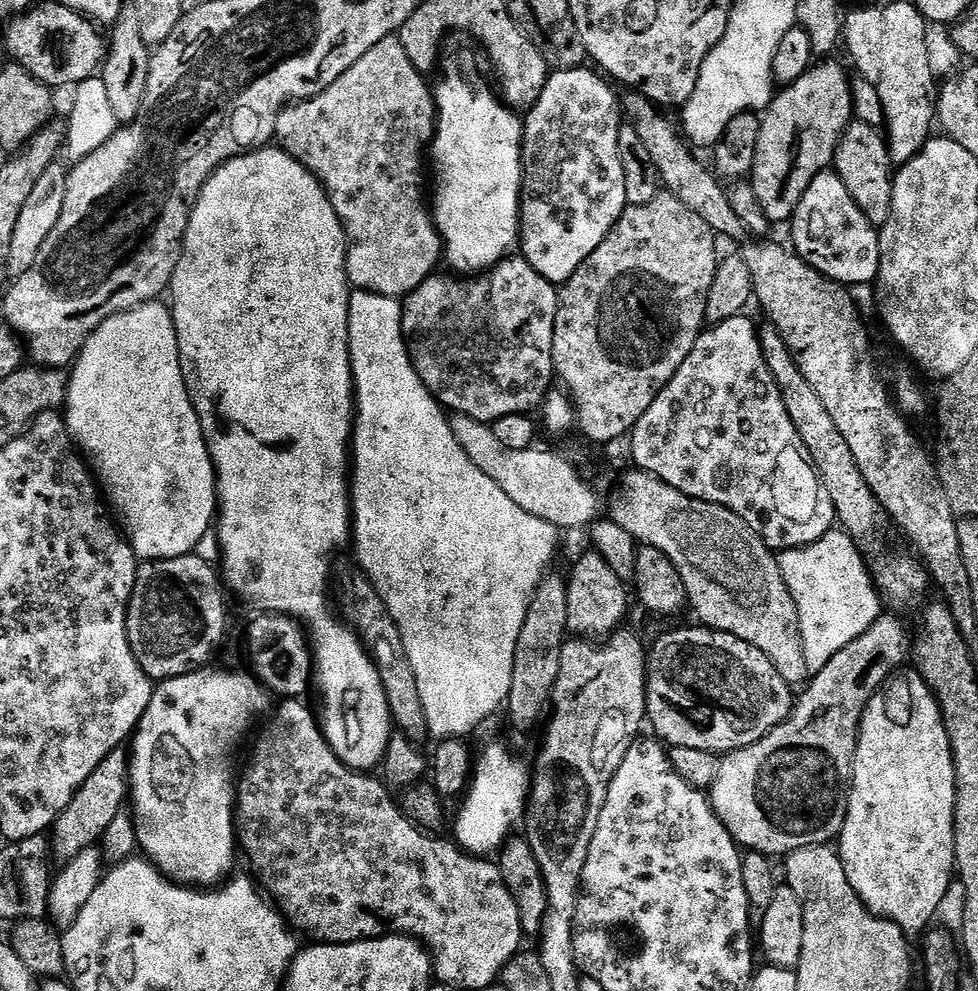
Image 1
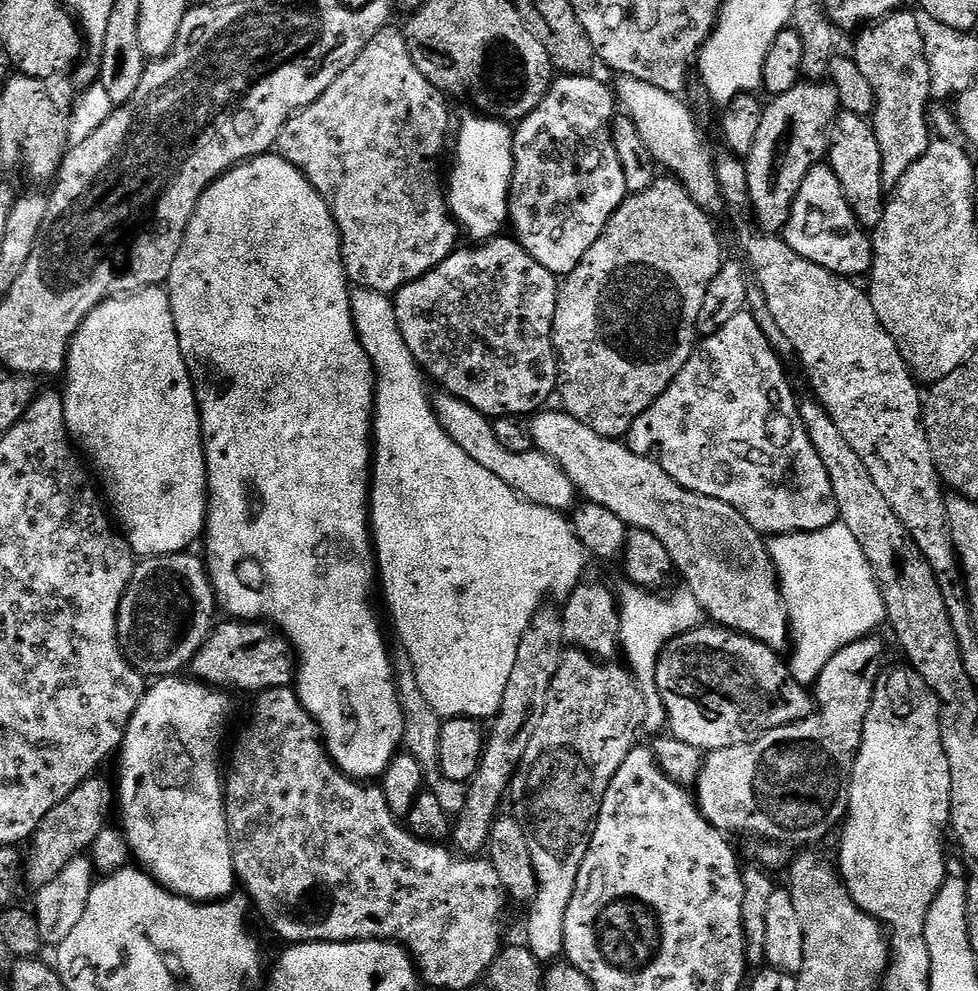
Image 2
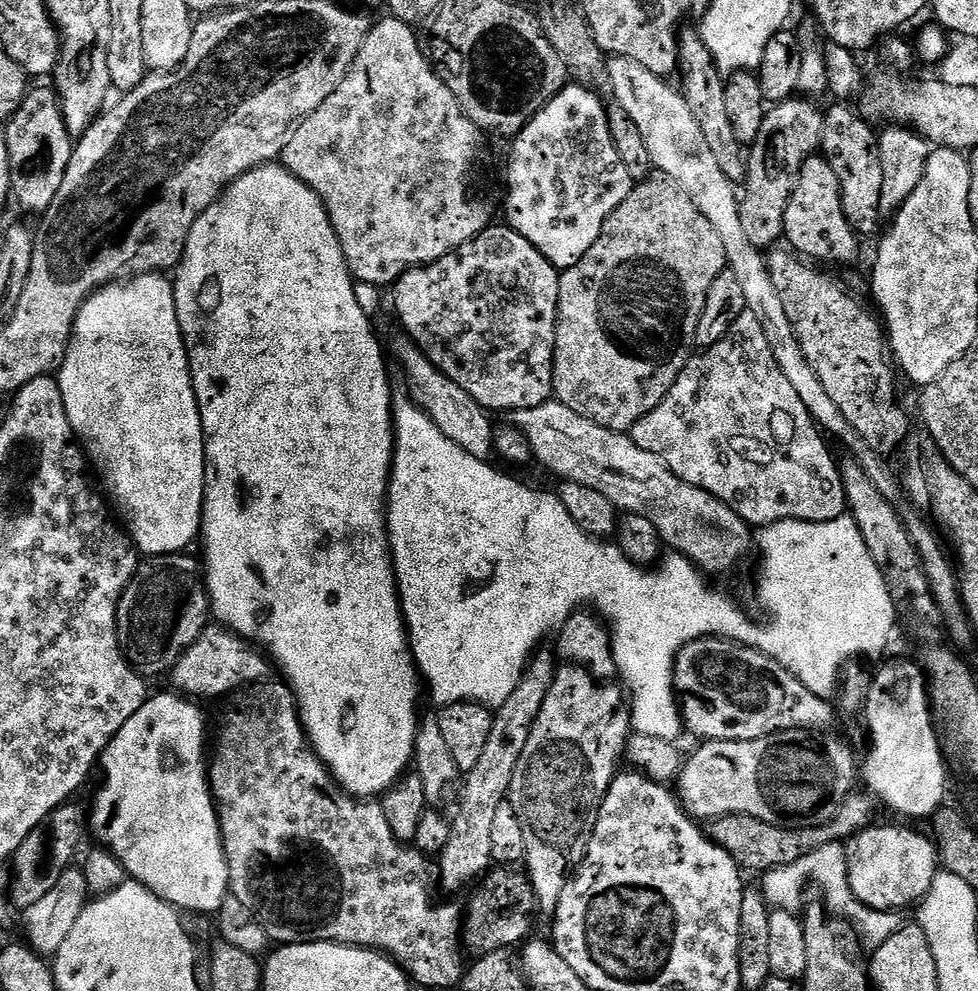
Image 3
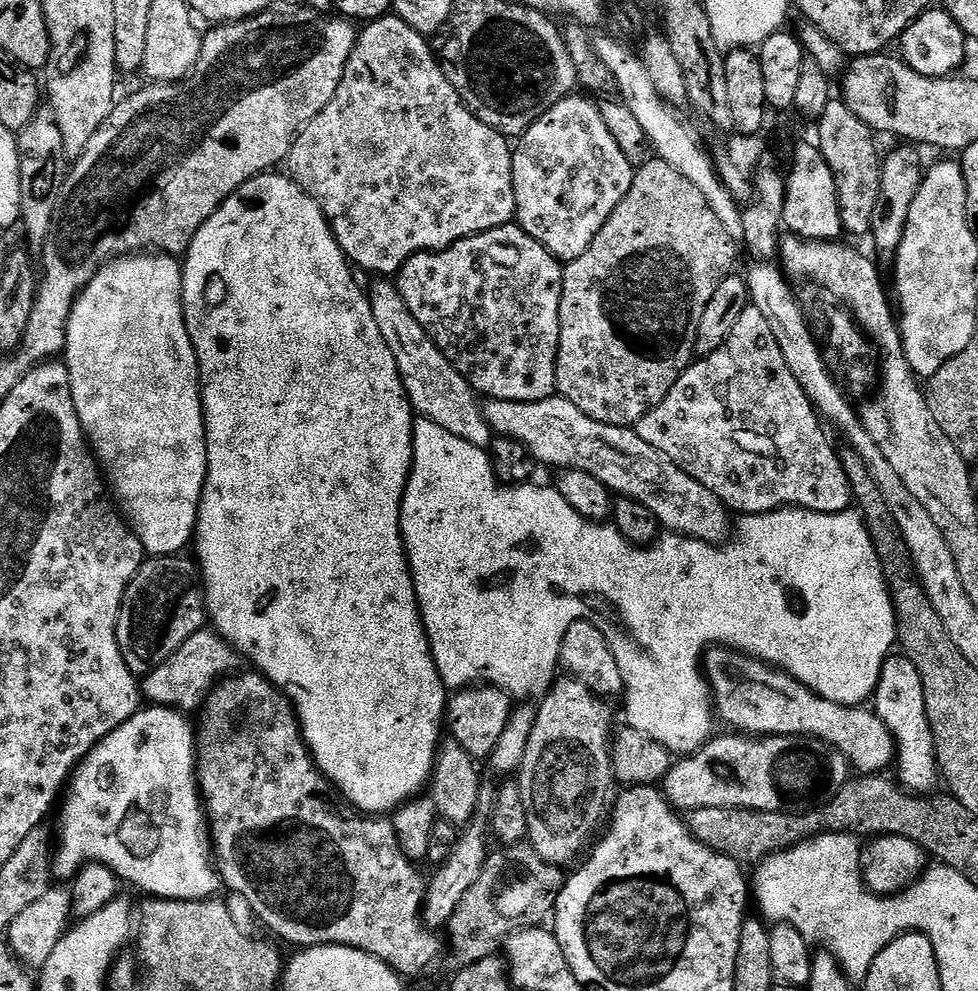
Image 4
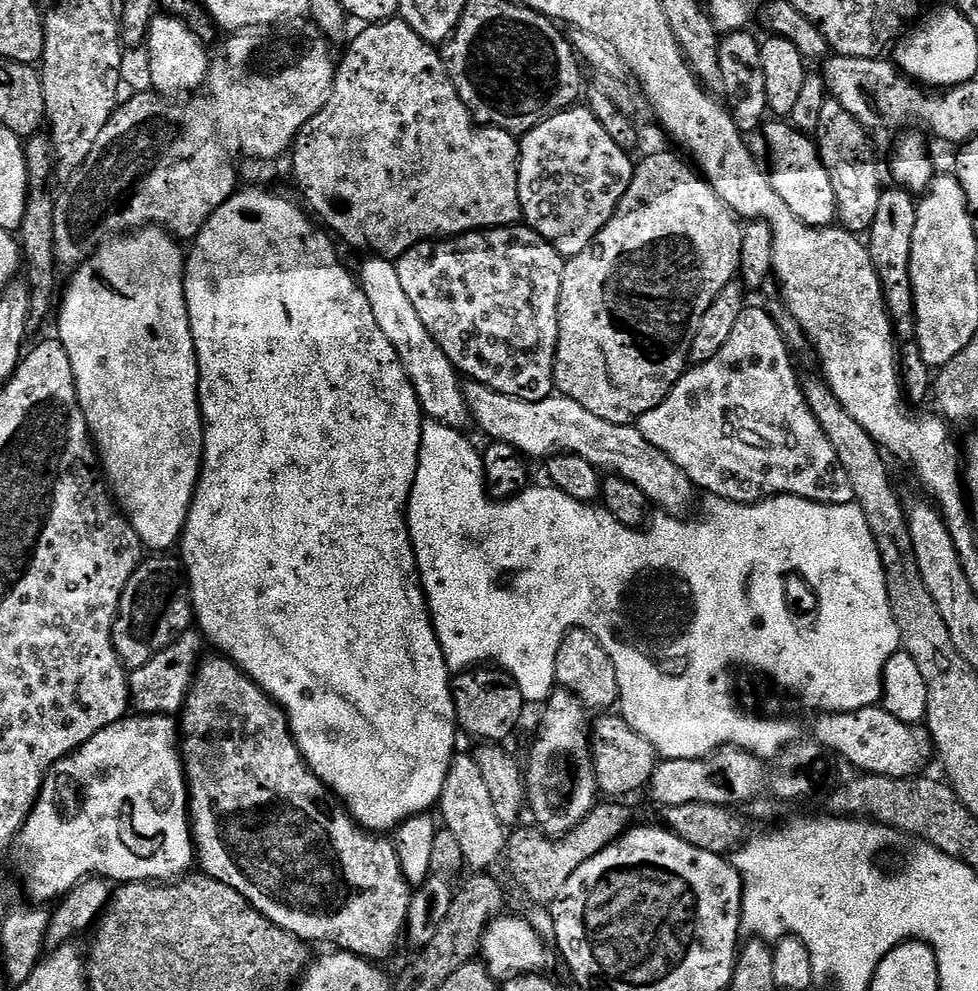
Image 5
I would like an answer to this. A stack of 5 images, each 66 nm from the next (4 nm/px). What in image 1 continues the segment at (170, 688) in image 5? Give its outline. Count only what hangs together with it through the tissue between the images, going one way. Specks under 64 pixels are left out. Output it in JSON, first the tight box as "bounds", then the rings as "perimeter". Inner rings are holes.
{"bounds":[248,614,314,698],"perimeter":[[[260,614],[248,624],[248,660],[257,680],[276,698],[307,697],[314,684],[314,657],[307,631],[293,616]]]}

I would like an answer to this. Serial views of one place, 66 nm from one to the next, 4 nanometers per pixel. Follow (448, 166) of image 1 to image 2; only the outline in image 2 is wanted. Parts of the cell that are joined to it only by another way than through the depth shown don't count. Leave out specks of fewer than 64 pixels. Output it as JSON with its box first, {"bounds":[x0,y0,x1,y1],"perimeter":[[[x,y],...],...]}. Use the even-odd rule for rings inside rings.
{"bounds":[446,114,513,242],"perimeter":[[[483,114],[459,121],[454,132],[456,161],[452,177],[446,180],[448,207],[461,229],[468,228],[469,241],[483,242],[501,235],[509,223],[508,194],[512,190],[513,129],[505,121],[493,120]]]}

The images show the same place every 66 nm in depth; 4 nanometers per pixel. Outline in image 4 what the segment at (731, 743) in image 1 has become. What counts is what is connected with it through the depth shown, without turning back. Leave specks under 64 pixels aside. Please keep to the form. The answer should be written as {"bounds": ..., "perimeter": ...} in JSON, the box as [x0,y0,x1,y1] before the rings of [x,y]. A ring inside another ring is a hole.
{"bounds":[702,646,896,774],"perimeter":[[[713,646],[702,657],[702,672],[708,681],[714,701],[714,712],[729,724],[729,729],[740,734],[751,734],[756,738],[765,736],[803,736],[821,740],[832,748],[838,749],[849,765],[860,774],[880,774],[891,769],[896,759],[896,746],[890,730],[882,718],[878,718],[875,710],[868,706],[854,704],[839,704],[822,698],[817,692],[812,692],[802,682],[798,682],[781,668],[774,668],[753,656],[746,656],[723,646]]]}

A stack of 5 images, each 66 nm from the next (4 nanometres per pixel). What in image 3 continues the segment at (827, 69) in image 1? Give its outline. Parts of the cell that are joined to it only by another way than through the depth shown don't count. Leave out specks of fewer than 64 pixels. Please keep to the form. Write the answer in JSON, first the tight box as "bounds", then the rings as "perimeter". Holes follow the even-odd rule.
{"bounds":[740,98,824,250],"perimeter":[[[793,98],[769,107],[764,113],[762,130],[758,130],[758,138],[755,144],[751,145],[750,151],[746,156],[748,178],[742,185],[742,195],[740,196],[742,231],[746,233],[746,239],[750,241],[750,246],[761,250],[771,250],[784,240],[786,206],[792,197],[796,179],[800,176],[804,163],[811,156],[817,155],[820,152],[824,112],[821,109],[816,109],[812,104],[815,103],[808,98]]]}

